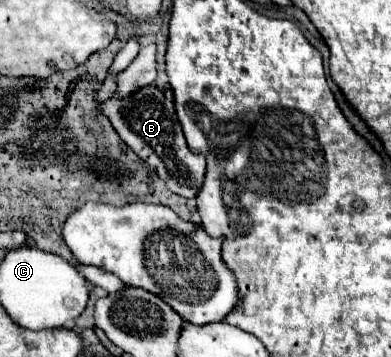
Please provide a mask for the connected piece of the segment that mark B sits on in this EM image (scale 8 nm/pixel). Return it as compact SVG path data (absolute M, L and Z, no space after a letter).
M146 85L124 99L112 95L110 99L106 99L106 103L100 105L100 109L112 121L112 127L118 131L122 141L158 173L158 177L168 185L172 193L188 199L196 197L204 179L206 159L204 155L196 155L188 149L174 111L174 103L166 95L166 91L154 85Z

